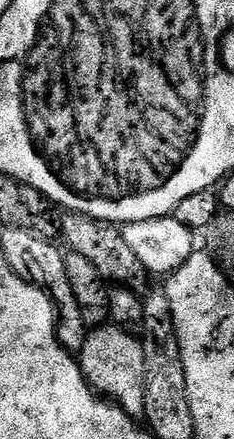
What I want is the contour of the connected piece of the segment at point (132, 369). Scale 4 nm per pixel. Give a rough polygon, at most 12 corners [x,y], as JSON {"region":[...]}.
{"region":[[98,325],[77,352],[97,394],[145,416],[142,340]]}

